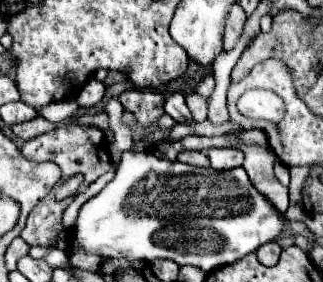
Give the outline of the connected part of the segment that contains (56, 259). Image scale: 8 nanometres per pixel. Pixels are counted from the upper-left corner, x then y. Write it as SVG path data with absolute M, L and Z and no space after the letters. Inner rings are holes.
M54 248L54 250L50 250L48 252L48 256L44 258L48 264L52 264L52 266L64 266L66 262L68 262L68 254L66 252L62 252L60 248Z

